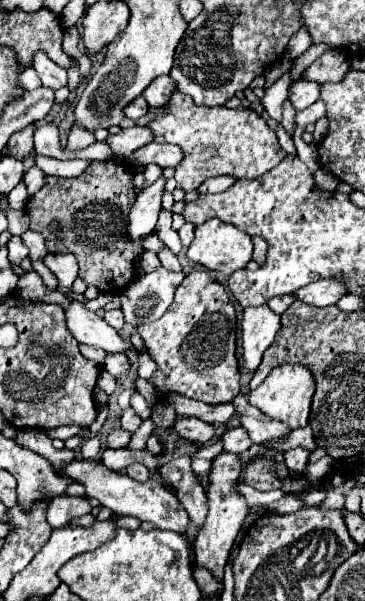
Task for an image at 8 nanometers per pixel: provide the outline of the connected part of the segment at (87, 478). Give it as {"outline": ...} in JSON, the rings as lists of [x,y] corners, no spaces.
{"outline":[[[74,458],[70,464],[66,464],[62,470],[58,470],[58,474],[82,484],[86,488],[86,498],[98,500],[102,506],[110,508],[114,514],[124,514],[124,516],[134,516],[138,520],[148,520],[148,522],[156,524],[160,530],[172,530],[178,534],[184,534],[188,528],[186,510],[178,502],[176,494],[158,480],[136,482],[126,474],[122,476],[120,472],[108,470],[98,458],[96,460]]]}

